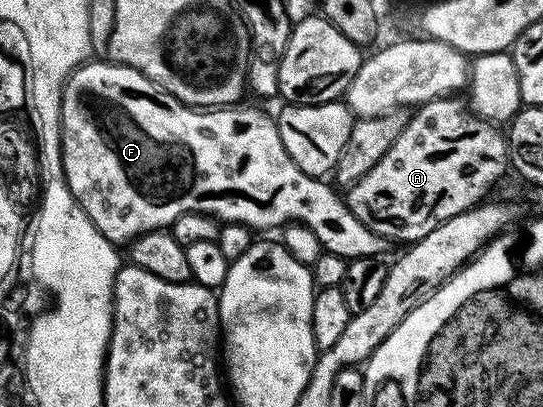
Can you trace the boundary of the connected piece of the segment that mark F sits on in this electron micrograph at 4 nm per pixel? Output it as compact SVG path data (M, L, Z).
M87 61L77 67L62 84L62 145L60 148L62 159L60 159L60 166L64 169L68 189L75 201L84 209L86 216L96 225L96 229L100 229L103 237L115 245L129 244L131 239L140 237L144 233L169 229L180 217L184 217L184 213L200 213L212 216L213 219L218 220L219 224L239 223L255 232L266 231L269 227L282 229L287 224L302 224L316 235L323 252L339 255L347 261L381 256L383 254L381 251L388 247L388 240L372 233L372 229L368 229L368 225L359 221L350 211L349 202L343 196L341 199L326 184L326 181L309 176L308 173L304 173L302 169L297 167L296 161L288 155L287 149L284 149L284 142L278 132L277 122L271 116L269 119L264 112L246 106L235 105L217 109L185 107L176 97L172 97L172 93L160 89L148 77L144 77L144 73L140 73L136 69L121 67L119 63Z

